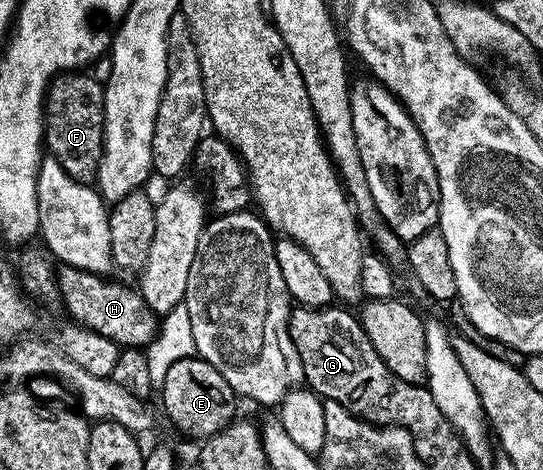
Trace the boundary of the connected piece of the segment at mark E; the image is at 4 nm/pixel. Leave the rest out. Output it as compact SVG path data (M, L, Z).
M196 355L179 359L168 369L167 379L163 379L159 393L161 405L170 421L183 432L198 439L213 437L238 416L239 398L233 392L231 383L227 383L227 379L223 379L223 375L219 375L219 371L211 367L211 363Z

